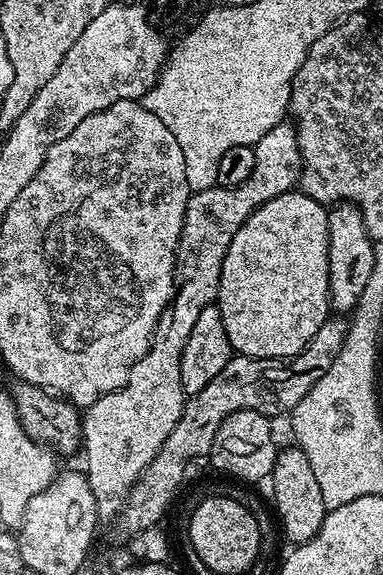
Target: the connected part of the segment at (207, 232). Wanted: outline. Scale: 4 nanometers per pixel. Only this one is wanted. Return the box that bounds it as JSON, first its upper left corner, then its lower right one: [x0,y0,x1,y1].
[80,122,302,517]

